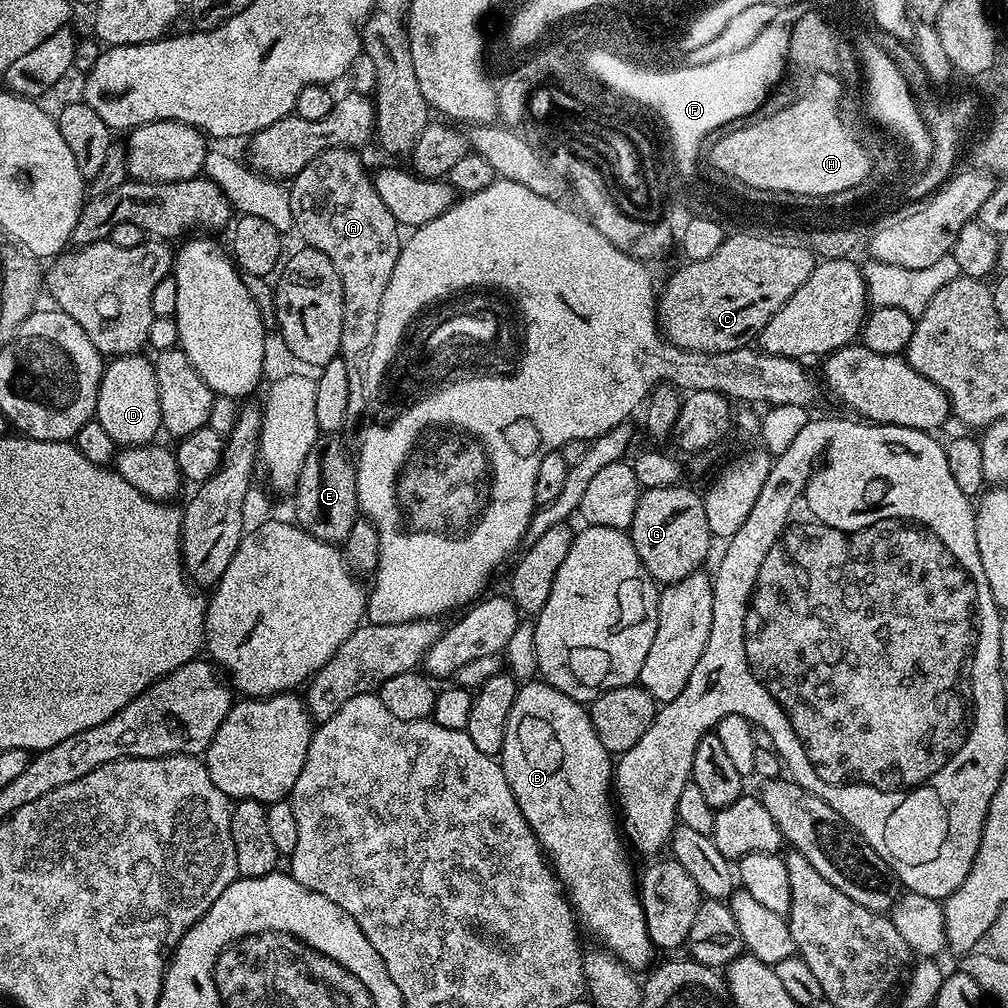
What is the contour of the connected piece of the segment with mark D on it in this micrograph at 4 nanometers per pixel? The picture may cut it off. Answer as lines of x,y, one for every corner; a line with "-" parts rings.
144,354
118,356
104,365
94,419
120,448
153,443
162,432
158,382
154,378
153,361
146,357

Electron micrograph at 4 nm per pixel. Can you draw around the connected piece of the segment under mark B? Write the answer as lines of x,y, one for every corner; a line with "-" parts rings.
533,678
529,684
521,683
516,689
514,706
510,706
510,714
506,718
506,734
498,759
501,770
506,774
506,782
510,782
510,794
514,794
514,802
518,802
518,810
522,810
522,818
526,818
556,879
560,881
573,913
578,917
579,927
583,931
585,928
594,939
601,940
599,943
627,968
641,970
640,968
645,967
644,969
647,969
653,963
654,945
646,928
644,907
640,904
638,876
637,873
632,873
632,864
628,861
629,849
626,847
626,840
622,835
621,825
618,823
618,812
614,807
614,756
606,750
606,746
602,746
602,742
598,742
598,734
594,730
592,719
588,717
588,708
581,701
562,694
562,690
554,690
554,686
544,683
539,678

